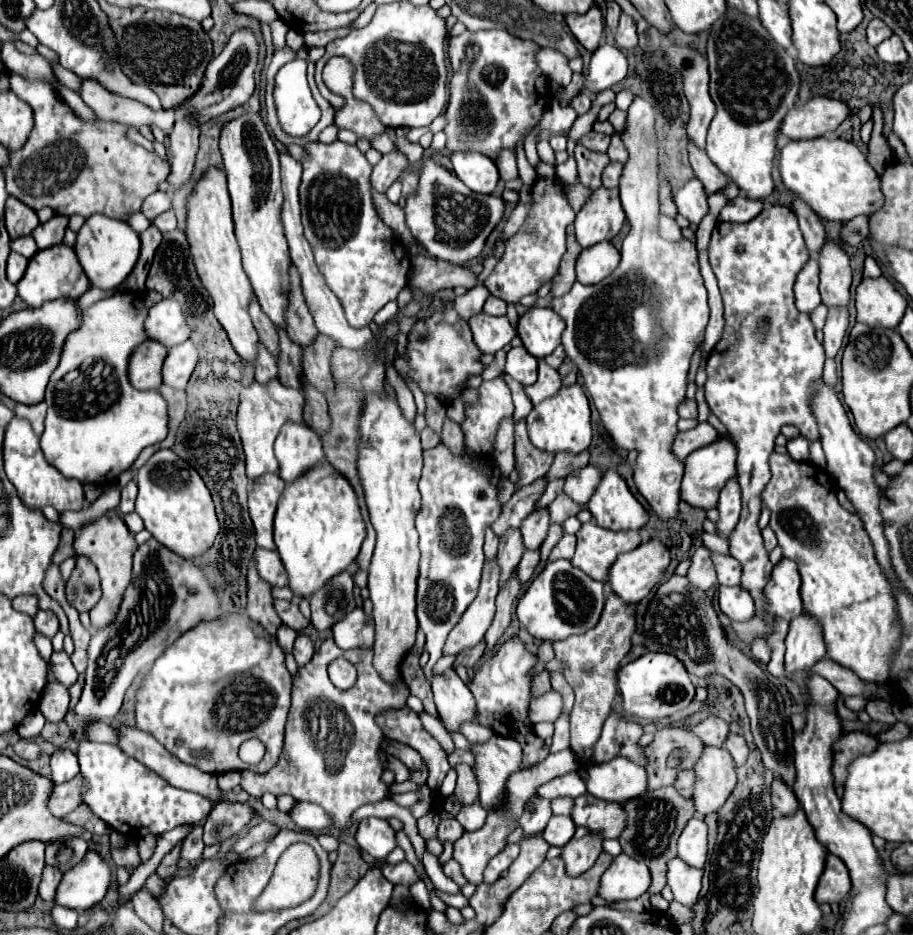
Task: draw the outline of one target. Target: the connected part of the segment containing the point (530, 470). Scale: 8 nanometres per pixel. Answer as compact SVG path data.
M519 420L515 424L515 470L519 474L517 486L527 486L537 478L545 476L549 466L553 464L553 458L555 452L545 452L531 444L525 420Z

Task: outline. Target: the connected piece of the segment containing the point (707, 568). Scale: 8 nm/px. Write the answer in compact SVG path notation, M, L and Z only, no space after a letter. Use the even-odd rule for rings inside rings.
M699 546L691 558L691 568L687 572L687 578L691 582L693 588L701 588L701 590L709 590L715 582L715 566L711 562L711 550L707 546Z

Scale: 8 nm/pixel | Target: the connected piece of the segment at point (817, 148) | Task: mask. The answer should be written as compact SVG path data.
M813 138L793 140L779 150L779 172L783 184L799 198L803 198L811 210L835 222L847 222L855 216L871 216L877 212L885 198L881 192L881 180L867 156L853 144L841 138Z

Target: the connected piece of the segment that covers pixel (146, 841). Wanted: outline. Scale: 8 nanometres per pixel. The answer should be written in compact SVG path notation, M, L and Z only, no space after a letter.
M145 836L143 840L137 842L137 850L139 850L139 856L143 862L147 862L151 858L151 854L155 850L155 840L157 840L155 836Z

